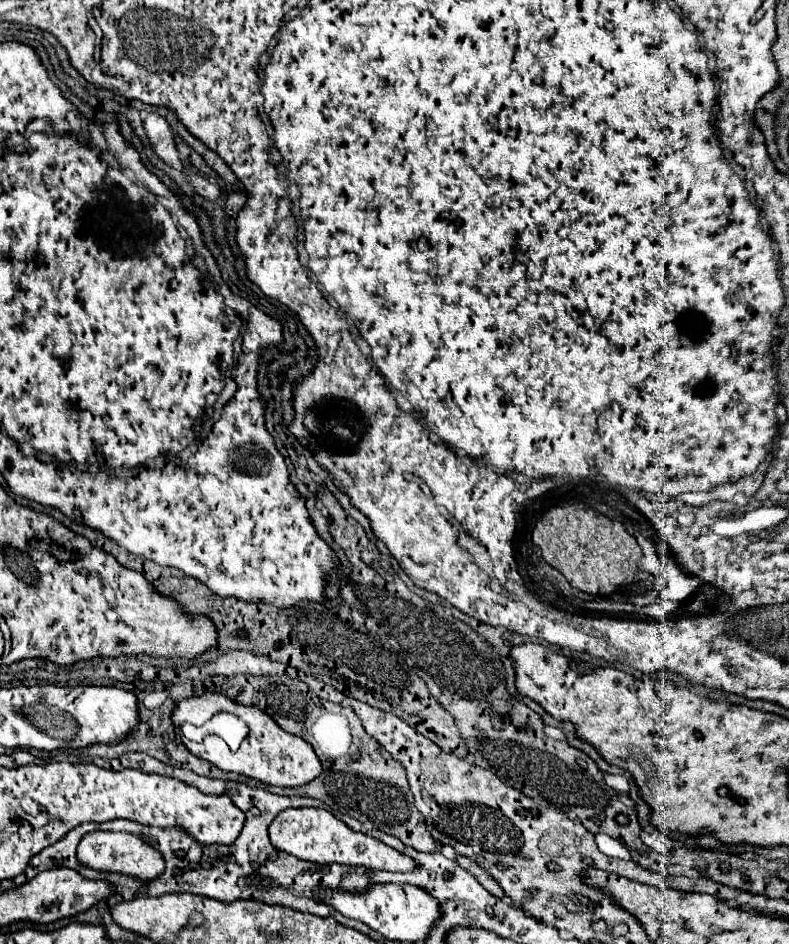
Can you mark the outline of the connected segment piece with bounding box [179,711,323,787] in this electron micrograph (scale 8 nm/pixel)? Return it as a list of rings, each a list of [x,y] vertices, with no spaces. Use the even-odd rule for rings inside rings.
[[[261,711],[261,721],[255,723],[251,721],[249,725],[249,735],[245,737],[245,743],[241,743],[241,747],[231,753],[229,747],[225,745],[225,741],[221,741],[219,737],[205,737],[203,743],[195,743],[195,741],[189,741],[187,737],[179,735],[181,741],[187,745],[187,749],[201,757],[201,759],[207,759],[209,763],[213,763],[215,767],[219,767],[221,771],[233,771],[233,773],[239,773],[239,775],[247,775],[251,779],[257,779],[261,783],[267,783],[267,785],[281,785],[281,787],[301,787],[301,785],[307,785],[311,783],[315,777],[321,775],[323,767],[321,767],[321,761],[319,757],[315,755],[313,747],[305,741],[305,739],[299,739],[297,735],[291,735],[287,731],[283,731],[267,713]]]

